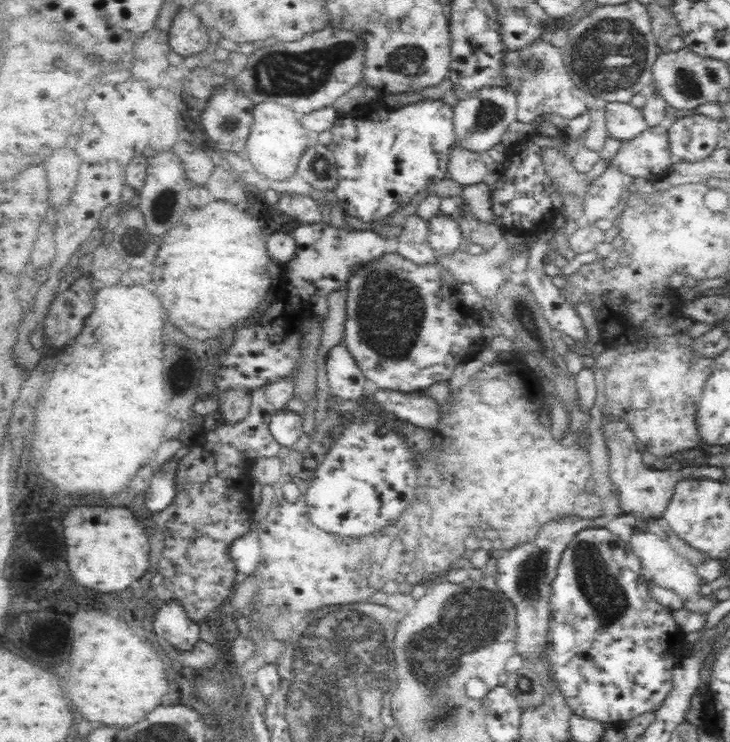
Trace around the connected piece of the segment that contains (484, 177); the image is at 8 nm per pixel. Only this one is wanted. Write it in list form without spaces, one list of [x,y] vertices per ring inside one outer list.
[[[452,147],[448,159],[447,172],[458,186],[489,182],[495,176],[494,168],[483,154],[474,154]]]

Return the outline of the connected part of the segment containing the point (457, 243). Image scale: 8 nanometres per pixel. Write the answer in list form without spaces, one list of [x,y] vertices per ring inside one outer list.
[[[441,212],[429,220],[427,228],[429,245],[436,255],[451,256],[461,247],[468,246],[466,232],[449,213]]]

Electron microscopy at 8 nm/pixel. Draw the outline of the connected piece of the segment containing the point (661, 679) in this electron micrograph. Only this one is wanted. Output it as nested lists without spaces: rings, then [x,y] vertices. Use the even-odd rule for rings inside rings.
[[[602,523],[597,526],[590,526],[590,528],[576,531],[575,535],[571,538],[571,541],[567,544],[567,547],[562,551],[555,577],[550,583],[549,592],[549,613],[548,615],[548,627],[546,631],[545,648],[543,654],[547,664],[545,665],[547,670],[551,673],[551,678],[555,683],[557,692],[563,696],[563,699],[567,703],[567,706],[576,713],[576,716],[585,718],[586,720],[596,720],[600,723],[606,721],[645,721],[652,716],[652,713],[661,705],[662,699],[666,696],[669,688],[672,686],[671,670],[677,665],[679,658],[679,645],[685,638],[686,634],[682,632],[682,629],[676,623],[674,613],[671,608],[666,607],[658,601],[656,596],[652,594],[651,586],[646,588],[628,588],[628,586],[636,586],[636,582],[624,582],[624,578],[616,576],[614,572],[610,572],[610,568],[604,566],[604,560],[600,556],[600,538],[608,538],[611,527]]]

